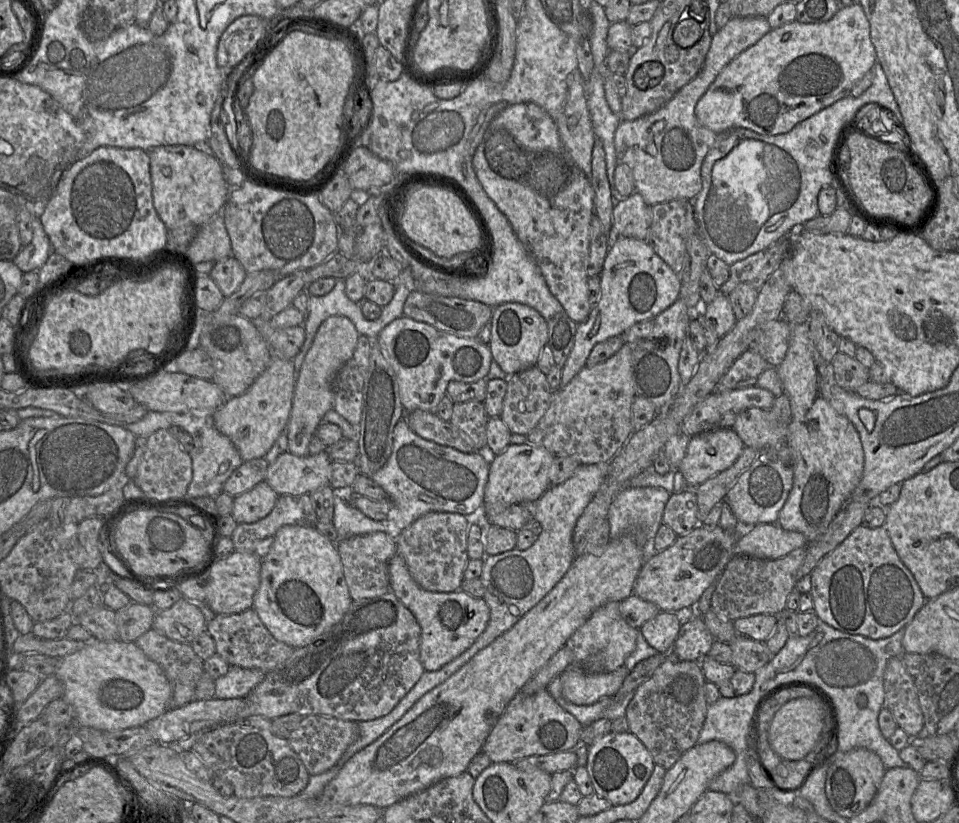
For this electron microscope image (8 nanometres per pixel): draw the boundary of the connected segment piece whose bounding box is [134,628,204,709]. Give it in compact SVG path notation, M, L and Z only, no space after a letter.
M153 628L142 634L134 642L144 654L157 663L171 686L169 709L176 709L194 701L198 680L204 673L204 662L194 652L191 644L171 640Z

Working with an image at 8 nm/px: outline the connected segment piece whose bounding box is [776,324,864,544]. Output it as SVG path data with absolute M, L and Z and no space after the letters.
M807 324L790 325L790 345L783 362L776 367L784 394L790 399L792 416L788 424L786 444L793 455L793 486L778 515L778 525L788 531L802 533L808 544L823 535L840 510L850 501L864 470L864 451L855 426L829 403L829 390L833 384L832 365L820 355L809 337Z

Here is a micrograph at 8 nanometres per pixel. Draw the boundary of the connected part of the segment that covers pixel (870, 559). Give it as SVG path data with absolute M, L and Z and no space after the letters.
M858 526L811 572L813 612L820 621L852 635L873 640L904 628L926 602L912 573L900 560L884 526Z

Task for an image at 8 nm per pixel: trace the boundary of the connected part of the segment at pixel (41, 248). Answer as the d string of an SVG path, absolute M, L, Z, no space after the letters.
M26 201L25 203L31 214L33 237L28 245L22 246L12 260L22 273L38 271L53 252L50 240L41 223L41 215L46 205L47 201Z

